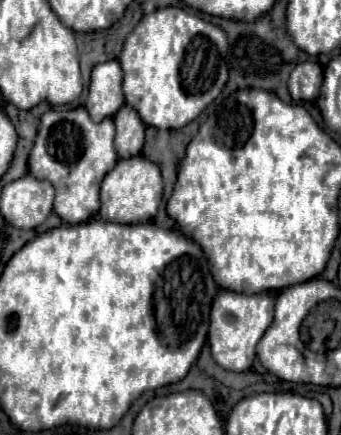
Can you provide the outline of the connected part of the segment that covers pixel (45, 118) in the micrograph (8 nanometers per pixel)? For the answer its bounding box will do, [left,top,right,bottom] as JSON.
[28,106,118,224]

